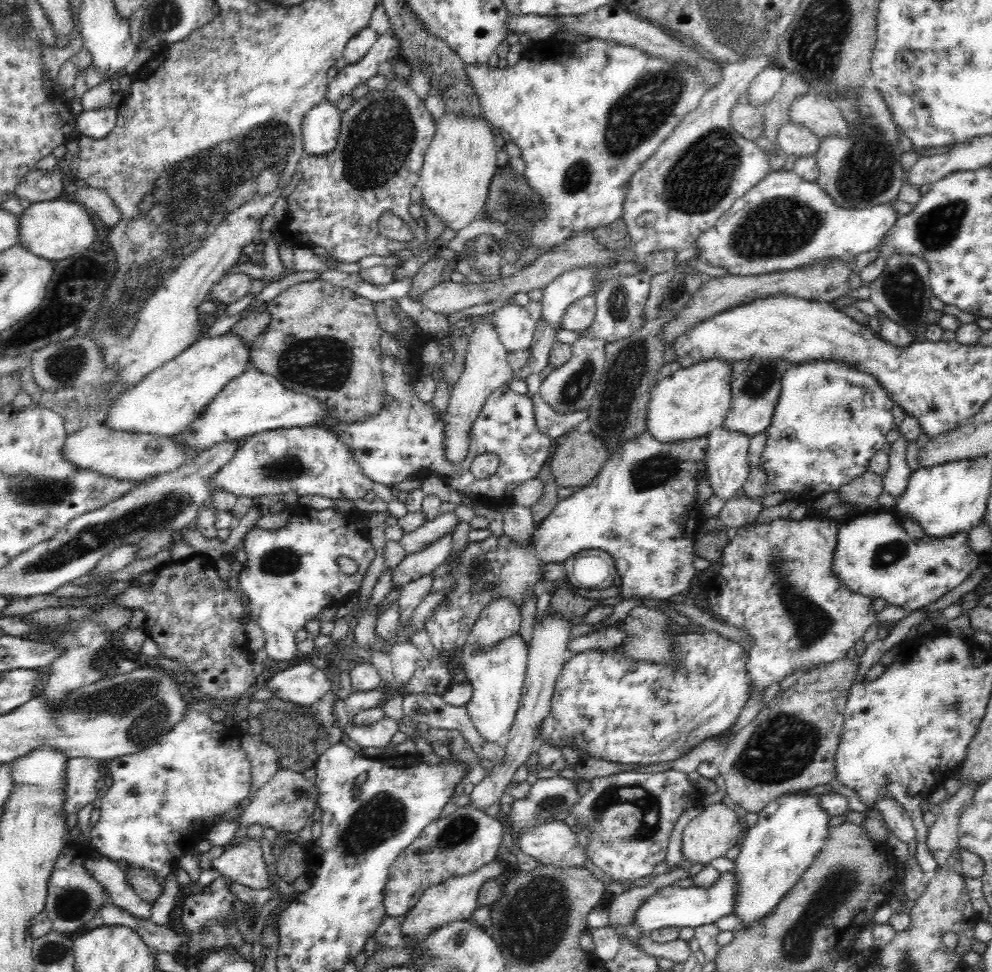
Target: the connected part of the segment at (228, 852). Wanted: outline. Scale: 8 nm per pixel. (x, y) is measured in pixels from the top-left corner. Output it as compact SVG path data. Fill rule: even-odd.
M244 838L226 848L220 857L212 860L212 869L221 875L254 890L270 888L268 871L263 865L262 849L258 840Z

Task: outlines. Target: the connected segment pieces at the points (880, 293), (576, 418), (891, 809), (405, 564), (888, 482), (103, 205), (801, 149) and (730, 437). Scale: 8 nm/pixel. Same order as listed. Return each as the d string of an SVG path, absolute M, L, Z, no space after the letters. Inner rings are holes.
M894 254L887 258L883 273L874 282L868 284L870 299L890 320L901 328L908 329L916 338L918 326L928 326L930 298L933 292L928 278L928 263L914 254Z
M539 393L530 395L530 399L532 399L534 415L536 415L536 427L540 429L540 432L546 433L550 437L550 440L562 439L564 434L570 433L582 420L588 418L588 409L558 413L556 409L552 409L544 401Z
M882 795L875 802L874 808L898 840L908 844L912 839L915 839L916 829L912 819L898 801Z
M452 535L444 536L434 544L422 548L420 552L406 555L392 569L392 587L401 589L405 584L430 574L436 566L440 566L452 550L452 537Z
M900 433L899 438L890 446L890 468L883 478L884 493L897 500L907 490L910 475L913 474L906 461L906 446L906 437Z
M80 187L75 195L78 202L84 205L90 214L95 215L96 221L102 221L109 227L120 222L120 211L104 191L92 187Z
M789 121L778 130L779 150L796 157L816 155L821 139L808 128Z
M717 426L707 434L705 464L714 494L724 501L734 498L751 472L748 458L748 433Z

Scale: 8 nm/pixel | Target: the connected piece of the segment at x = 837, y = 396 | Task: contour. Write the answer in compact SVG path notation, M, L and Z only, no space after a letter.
M814 359L792 363L782 374L780 396L772 414L760 467L766 472L769 493L794 493L793 500L803 496L822 496L838 491L869 470L869 463L886 442L886 433L896 428L892 415L893 400L878 378L858 371L840 360Z

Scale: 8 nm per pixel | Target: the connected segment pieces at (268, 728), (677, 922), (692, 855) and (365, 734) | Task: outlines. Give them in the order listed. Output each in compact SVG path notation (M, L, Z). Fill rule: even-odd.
M272 698L266 703L267 710L257 716L262 724L262 741L270 745L277 754L279 768L303 773L315 766L319 757L316 744L327 738L327 730L316 721L316 715L304 715L296 710L296 703Z
M730 870L721 872L718 880L708 888L694 885L684 888L675 885L675 883L660 888L654 896L650 896L636 910L632 923L636 923L640 927L641 935L648 935L649 932L668 927L696 928L704 926L704 924L715 923L718 918L732 914L734 902L736 902L736 873L734 870Z
M715 803L704 806L704 810L692 819L692 822L683 830L682 854L683 859L692 861L692 864L710 865L710 861L725 854L736 846L740 835L740 824L735 811L724 803Z
M384 717L370 726L358 726L350 721L344 728L346 737L354 740L362 748L388 746L398 730L398 721Z

